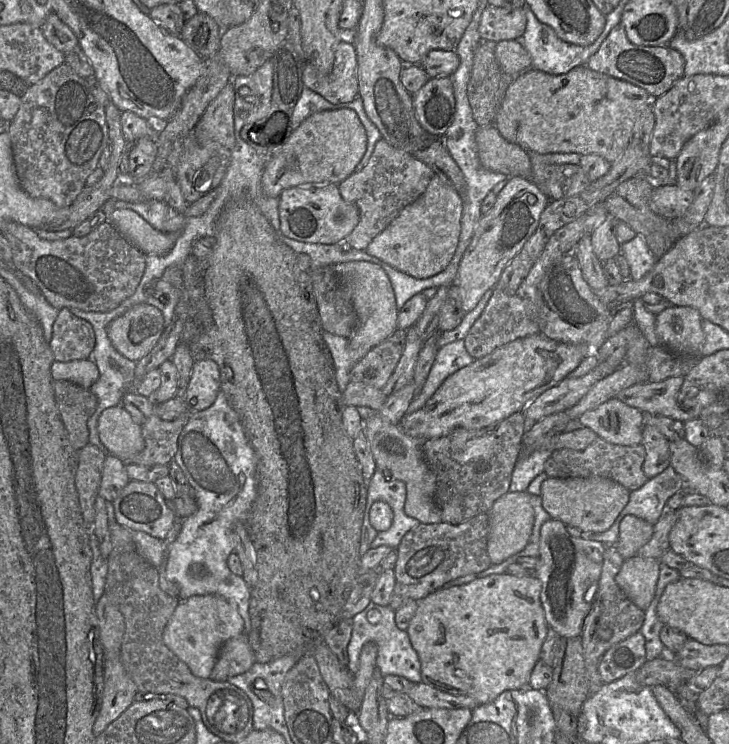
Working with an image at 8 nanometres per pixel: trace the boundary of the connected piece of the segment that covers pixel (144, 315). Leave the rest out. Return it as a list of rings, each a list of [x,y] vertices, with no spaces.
[[[136,304],[112,320],[107,327],[113,347],[137,362],[156,345],[164,330],[162,313],[150,304]]]

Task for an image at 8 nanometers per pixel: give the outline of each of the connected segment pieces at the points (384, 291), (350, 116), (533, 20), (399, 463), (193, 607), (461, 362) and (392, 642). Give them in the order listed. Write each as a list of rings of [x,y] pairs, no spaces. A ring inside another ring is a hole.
[[[350,261],[332,266],[350,290],[352,304],[357,314],[357,326],[348,339],[351,349],[373,349],[397,329],[399,310],[391,282],[377,264],[367,261]]]
[[[339,109],[313,114],[292,131],[282,149],[267,162],[261,179],[262,192],[267,197],[278,198],[285,189],[291,187],[338,185],[356,172],[366,149],[366,130],[353,110]]]
[[[527,6],[524,13],[526,29],[516,41],[529,53],[533,69],[553,75],[565,74],[575,67],[585,66],[603,42],[596,40],[588,46],[567,43],[551,27],[540,22]]]
[[[376,412],[363,422],[363,431],[373,454],[376,468],[388,479],[400,480],[406,485],[404,512],[407,516],[423,524],[436,524],[441,521],[441,513],[436,506],[433,494],[436,476],[427,464],[423,454],[424,440],[405,434],[398,425],[393,425]]]
[[[213,594],[194,595],[180,600],[164,628],[163,642],[188,665],[193,675],[209,678],[222,645],[244,632],[243,618],[225,598]]]
[[[457,340],[439,348],[427,380],[411,401],[407,414],[422,408],[450,375],[474,361],[475,359],[467,352],[463,340]]]
[[[372,601],[368,606],[353,617],[353,628],[351,638],[347,647],[348,652],[348,670],[355,675],[360,666],[360,654],[365,644],[374,642],[377,645],[376,668],[383,677],[387,675],[402,676],[413,683],[420,683],[421,664],[419,656],[413,648],[410,638],[406,631],[401,630],[395,623],[395,611],[389,606],[380,606]],[[377,610],[380,613],[380,619],[377,623],[370,623],[368,613]]]

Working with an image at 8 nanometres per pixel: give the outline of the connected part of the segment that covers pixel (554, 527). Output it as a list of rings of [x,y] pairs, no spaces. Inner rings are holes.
[[[550,518],[541,526],[538,554],[539,563],[535,569],[536,578],[542,584],[540,601],[548,628],[553,629],[564,638],[581,636],[584,619],[591,609],[591,604],[599,583],[604,549],[605,546],[597,541],[585,539],[582,536],[571,536],[567,532],[565,524],[559,520]]]

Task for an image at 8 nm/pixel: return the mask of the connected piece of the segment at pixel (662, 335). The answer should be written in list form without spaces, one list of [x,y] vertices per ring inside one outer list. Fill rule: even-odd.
[[[670,306],[656,314],[655,331],[661,346],[671,353],[700,359],[704,345],[703,318],[691,307]]]

